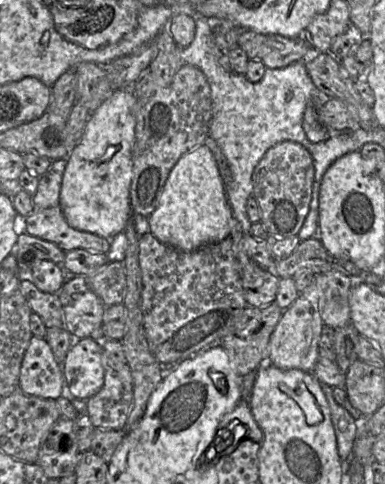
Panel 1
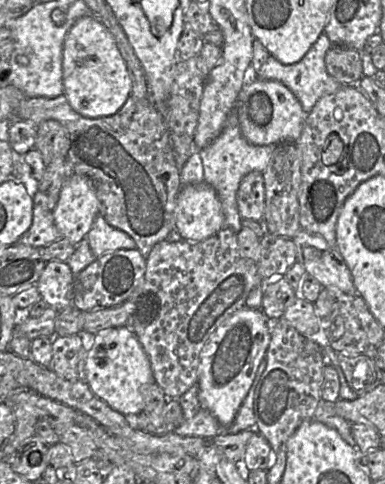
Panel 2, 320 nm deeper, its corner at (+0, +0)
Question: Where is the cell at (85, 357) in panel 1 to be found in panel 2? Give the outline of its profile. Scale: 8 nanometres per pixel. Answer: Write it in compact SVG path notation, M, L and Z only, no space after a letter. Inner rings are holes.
M126 327L103 329L85 343L85 349L86 382L91 391L123 415L143 412L140 387L155 381L149 358L135 334Z

